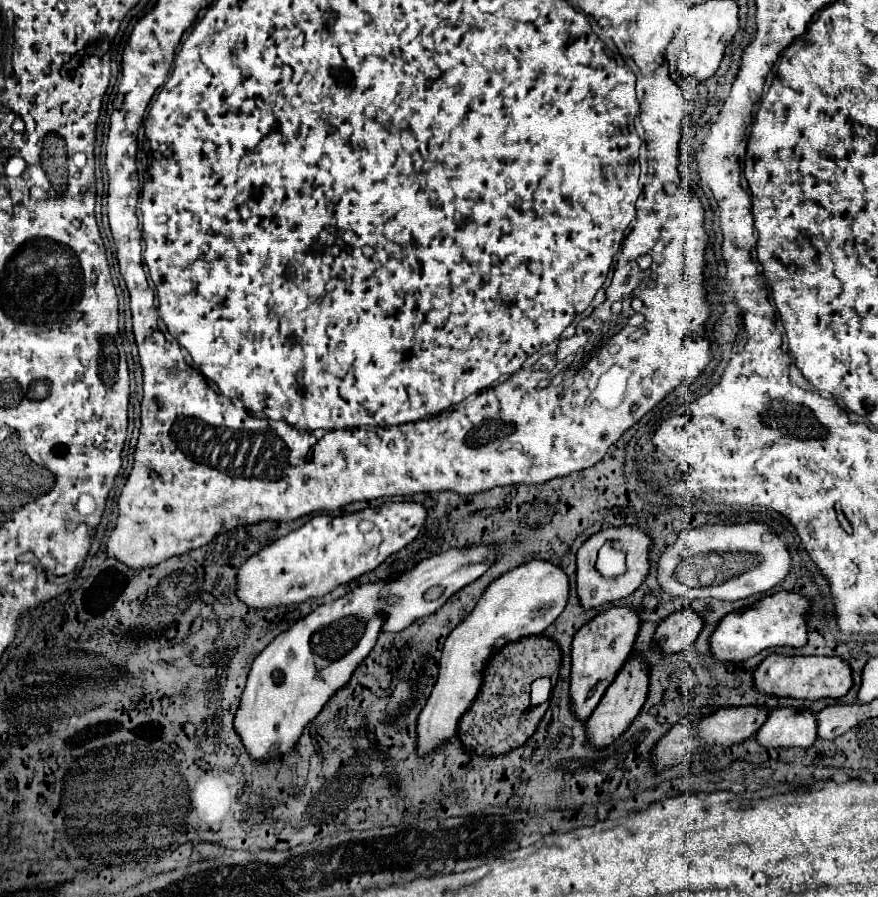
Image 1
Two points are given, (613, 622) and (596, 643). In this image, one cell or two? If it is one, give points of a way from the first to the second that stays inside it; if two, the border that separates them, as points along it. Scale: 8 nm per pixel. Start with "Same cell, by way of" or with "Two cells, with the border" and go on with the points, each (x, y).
Same cell, by way of (609, 638)

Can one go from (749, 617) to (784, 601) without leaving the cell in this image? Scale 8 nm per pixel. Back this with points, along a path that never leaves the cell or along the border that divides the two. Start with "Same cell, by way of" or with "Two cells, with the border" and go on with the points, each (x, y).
Same cell, by way of (775, 608)

